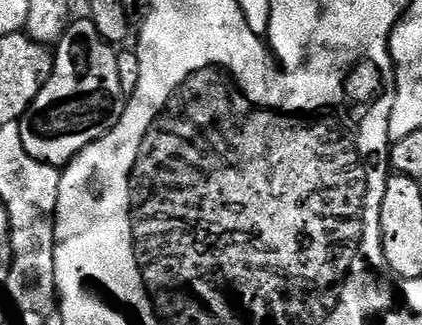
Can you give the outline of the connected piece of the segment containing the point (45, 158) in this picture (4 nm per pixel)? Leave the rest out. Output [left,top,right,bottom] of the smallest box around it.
[18,19,128,169]

